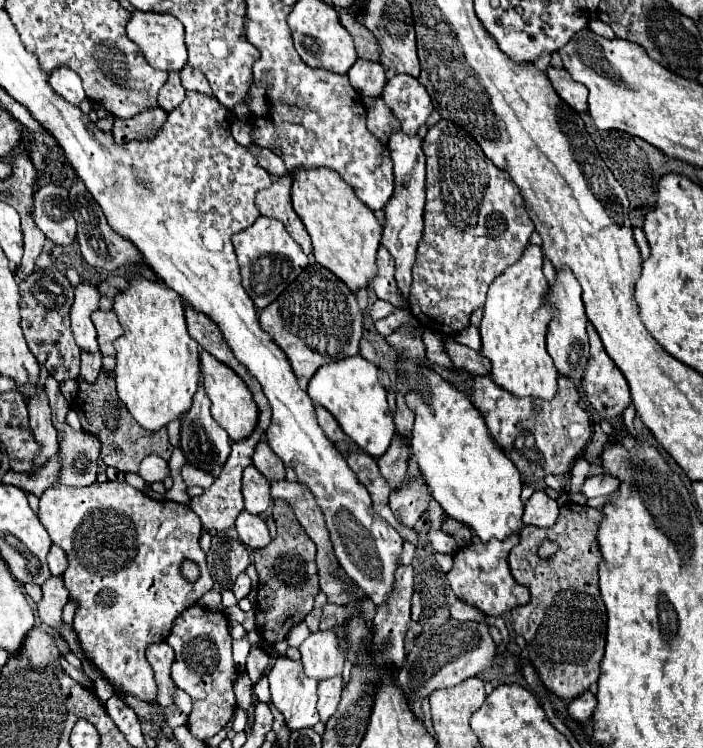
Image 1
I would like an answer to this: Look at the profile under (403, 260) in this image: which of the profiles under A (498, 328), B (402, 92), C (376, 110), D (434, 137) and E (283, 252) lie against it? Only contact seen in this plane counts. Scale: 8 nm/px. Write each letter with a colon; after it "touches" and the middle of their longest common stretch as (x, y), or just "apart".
A: apart
B: touches (406, 134)
C: touches (392, 135)
D: touches (422, 220)
E: apart

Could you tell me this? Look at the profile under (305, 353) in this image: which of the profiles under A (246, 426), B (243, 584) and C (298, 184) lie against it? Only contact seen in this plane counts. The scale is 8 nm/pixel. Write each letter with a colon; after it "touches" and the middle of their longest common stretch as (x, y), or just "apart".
A: apart
B: apart
C: touches (335, 275)

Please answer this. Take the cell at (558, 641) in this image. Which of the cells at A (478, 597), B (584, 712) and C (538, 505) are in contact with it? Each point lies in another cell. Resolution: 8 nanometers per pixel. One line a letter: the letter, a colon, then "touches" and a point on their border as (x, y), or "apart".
A: touches (515, 578)
B: touches (577, 696)
C: touches (543, 527)

